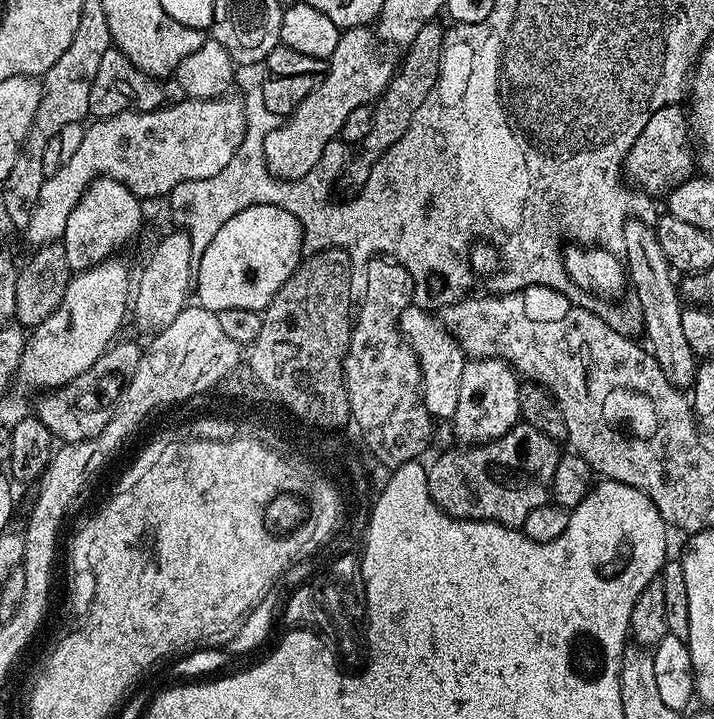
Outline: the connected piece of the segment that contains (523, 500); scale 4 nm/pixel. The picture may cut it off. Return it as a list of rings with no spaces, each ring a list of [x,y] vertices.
[[[518,422],[497,440],[455,447],[426,468],[432,500],[453,520],[489,520],[508,528],[520,528],[530,510],[549,503],[552,476],[562,449],[546,433]]]

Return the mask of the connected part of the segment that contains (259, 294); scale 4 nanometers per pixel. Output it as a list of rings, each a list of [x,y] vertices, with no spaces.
[[[252,205],[234,214],[211,239],[210,246],[206,247],[206,252],[202,255],[201,264],[194,270],[194,296],[195,299],[196,296],[200,299],[197,300],[199,307],[214,313],[222,310],[254,310],[263,313],[278,290],[282,290],[290,274],[294,274],[294,270],[300,265],[305,251],[304,242],[306,235],[300,227],[300,219],[290,214],[289,210],[272,205]]]

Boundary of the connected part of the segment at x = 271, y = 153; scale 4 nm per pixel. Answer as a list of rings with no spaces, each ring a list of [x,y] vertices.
[[[368,26],[345,28],[334,46],[328,73],[291,116],[278,123],[265,136],[265,162],[278,180],[300,180],[322,164],[324,151],[332,139],[340,136],[343,123],[358,106],[376,102],[394,75],[394,67],[380,53],[381,45]]]

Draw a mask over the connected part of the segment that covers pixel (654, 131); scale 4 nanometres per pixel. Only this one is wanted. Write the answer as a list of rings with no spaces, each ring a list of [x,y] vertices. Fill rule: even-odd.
[[[669,106],[650,114],[650,122],[642,126],[642,134],[634,138],[634,144],[624,159],[623,175],[633,189],[652,198],[671,192],[683,180],[690,176],[688,171],[688,152],[684,149],[686,136],[686,112],[680,106]],[[629,180],[629,181],[628,181]]]

